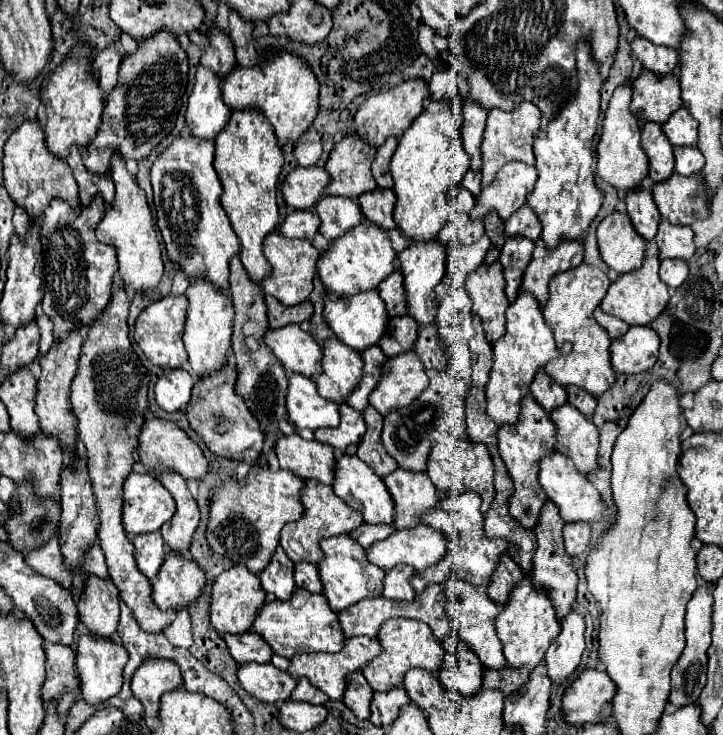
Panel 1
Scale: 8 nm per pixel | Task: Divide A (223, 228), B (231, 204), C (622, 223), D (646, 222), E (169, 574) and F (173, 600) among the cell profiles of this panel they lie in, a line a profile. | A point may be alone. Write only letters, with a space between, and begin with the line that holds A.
A
B
C
D
E F

